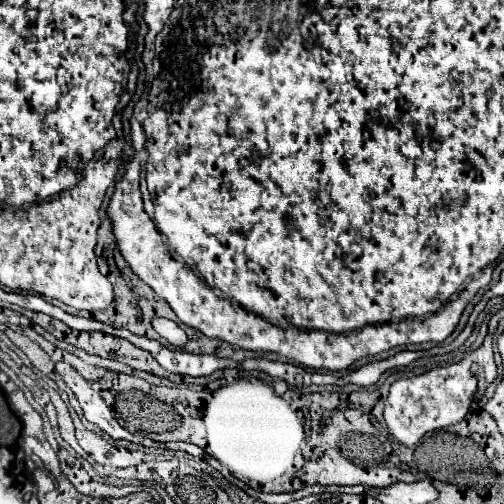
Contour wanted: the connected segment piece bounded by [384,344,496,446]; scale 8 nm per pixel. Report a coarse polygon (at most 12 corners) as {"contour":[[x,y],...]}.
{"contour":[[492,344],[396,380],[390,434],[414,446],[464,420],[496,378]]}

